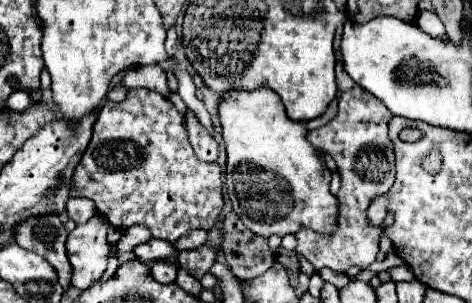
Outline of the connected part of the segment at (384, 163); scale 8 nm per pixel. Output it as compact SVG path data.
M353 85L339 97L337 117L331 119L325 127L307 133L307 141L315 149L331 153L341 175L341 189L337 193L341 205L339 229L329 237L323 237L311 229L301 229L297 233L299 245L295 251L299 255L305 255L305 259L309 259L309 263L317 271L329 267L333 271L345 273L351 265L367 269L379 253L379 229L367 223L365 211L373 197L389 191L395 181L395 157L391 141L387 137L387 123L391 121L391 117L391 111L379 99L375 99L375 95L359 85Z

